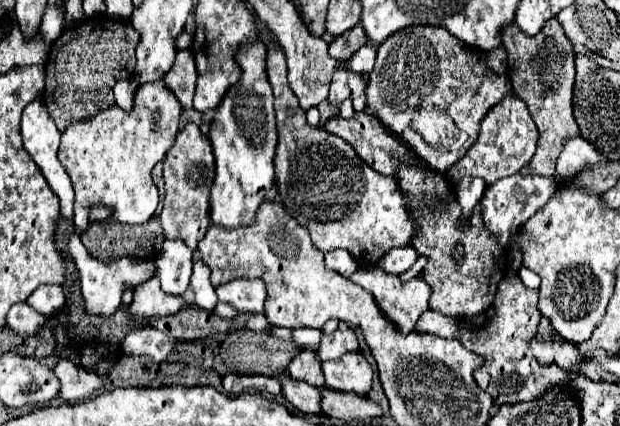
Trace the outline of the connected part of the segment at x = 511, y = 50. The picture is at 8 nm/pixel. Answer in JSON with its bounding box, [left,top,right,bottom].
[503,17,579,175]

